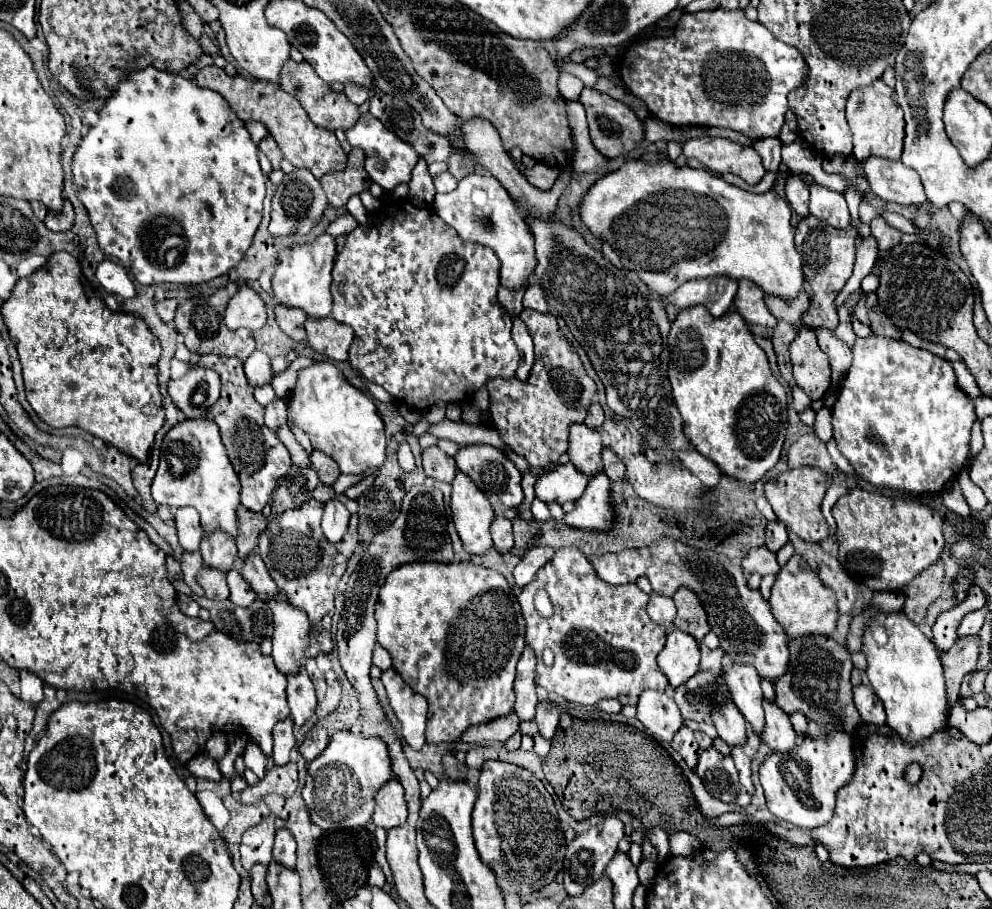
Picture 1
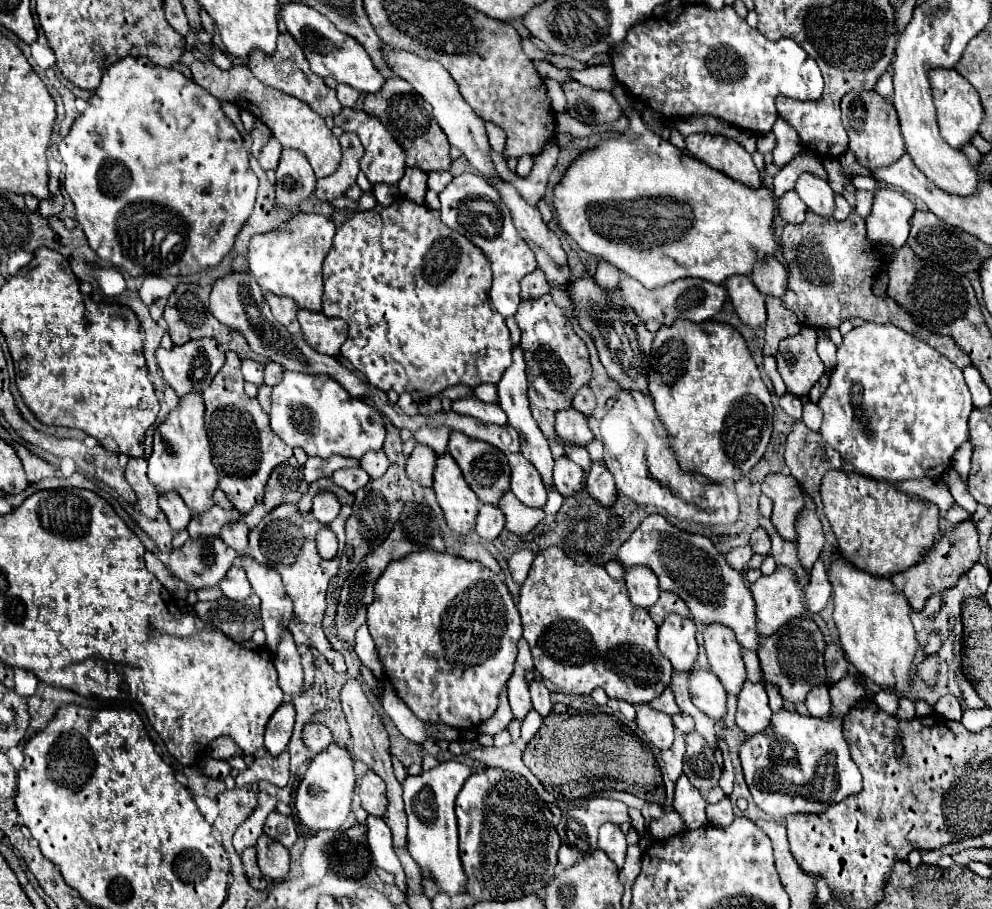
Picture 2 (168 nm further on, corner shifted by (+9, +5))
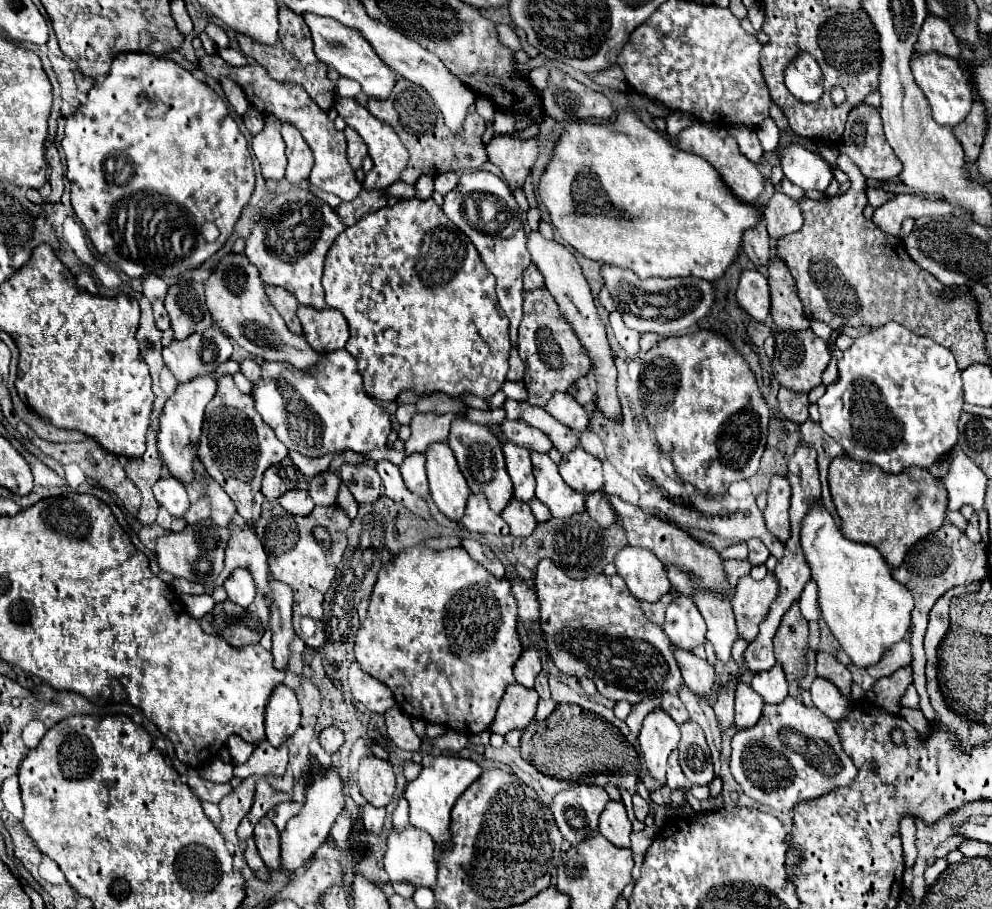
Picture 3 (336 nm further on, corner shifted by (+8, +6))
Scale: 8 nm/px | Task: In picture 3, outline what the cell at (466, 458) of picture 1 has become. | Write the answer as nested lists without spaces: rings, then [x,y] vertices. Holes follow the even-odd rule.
[[[457,417],[451,423],[451,431],[449,431],[449,439],[447,439],[449,447],[453,449],[459,469],[465,475],[469,489],[473,493],[483,493],[489,501],[489,507],[501,515],[501,511],[507,507],[507,503],[513,499],[513,483],[511,477],[505,469],[505,457],[501,451],[501,443],[499,439],[485,427],[485,425],[477,425],[467,421],[465,417]]]

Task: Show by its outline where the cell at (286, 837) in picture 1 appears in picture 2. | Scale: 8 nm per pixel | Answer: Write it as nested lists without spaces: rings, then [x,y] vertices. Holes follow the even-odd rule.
[[[272,812],[268,818],[266,818],[266,824],[264,824],[264,834],[276,842],[280,842],[282,846],[290,848],[296,838],[298,838],[298,826],[294,822],[292,816],[282,816],[280,812]]]

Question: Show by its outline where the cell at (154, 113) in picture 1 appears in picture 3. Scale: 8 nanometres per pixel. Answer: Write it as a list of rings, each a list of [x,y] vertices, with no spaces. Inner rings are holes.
[[[119,53],[113,59],[109,73],[101,81],[97,79],[95,85],[91,87],[91,91],[87,93],[85,105],[79,105],[75,109],[75,113],[67,117],[65,137],[63,137],[61,145],[63,145],[65,157],[67,157],[67,179],[69,179],[69,187],[71,187],[71,205],[73,205],[77,219],[85,225],[87,235],[89,235],[91,243],[95,245],[95,249],[99,251],[99,255],[105,255],[111,263],[115,263],[129,277],[145,277],[145,275],[173,277],[173,275],[181,275],[185,271],[191,271],[191,269],[203,265],[209,257],[213,257],[223,247],[227,237],[233,233],[233,225],[237,223],[241,209],[245,207],[245,203],[249,201],[249,197],[255,189],[255,173],[253,173],[253,163],[251,163],[247,141],[241,135],[235,119],[229,115],[229,109],[221,101],[221,97],[209,85],[205,85],[203,81],[197,81],[187,69],[179,67],[175,61],[157,57],[151,53]],[[153,93],[157,93],[157,97],[161,97],[161,101],[165,101],[165,105],[169,105],[169,117],[157,119],[157,121],[153,121],[153,117],[147,117],[145,109],[149,109],[149,101],[153,101]],[[203,221],[213,221],[219,229],[219,237],[213,243],[207,243],[201,235]]]

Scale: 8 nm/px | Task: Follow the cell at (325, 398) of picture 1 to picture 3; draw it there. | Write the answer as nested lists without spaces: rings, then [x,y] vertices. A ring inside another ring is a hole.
[[[345,349],[325,353],[317,365],[305,371],[283,361],[263,361],[261,381],[253,385],[251,397],[255,399],[257,413],[287,449],[295,449],[305,457],[323,457],[347,449],[369,453],[387,445],[391,431],[389,413],[365,395],[357,363]]]

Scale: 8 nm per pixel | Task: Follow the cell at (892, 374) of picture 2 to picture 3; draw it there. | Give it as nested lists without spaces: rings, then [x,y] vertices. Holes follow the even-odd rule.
[[[887,323],[881,329],[873,329],[871,333],[855,339],[855,343],[839,359],[837,367],[839,367],[839,379],[833,385],[827,387],[825,395],[817,401],[817,405],[819,405],[819,413],[821,413],[821,427],[823,427],[823,431],[829,437],[833,437],[837,443],[843,445],[847,457],[851,457],[855,461],[879,465],[881,469],[885,469],[889,473],[901,473],[901,471],[905,471],[911,465],[919,465],[919,467],[925,467],[925,469],[931,467],[939,457],[943,457],[957,443],[957,437],[959,437],[957,421],[959,421],[959,415],[961,415],[961,409],[963,409],[965,401],[963,401],[963,389],[961,389],[961,371],[959,371],[959,367],[955,363],[953,353],[947,347],[935,343],[929,337],[919,337],[919,335],[911,333],[909,329],[905,329],[899,323]]]

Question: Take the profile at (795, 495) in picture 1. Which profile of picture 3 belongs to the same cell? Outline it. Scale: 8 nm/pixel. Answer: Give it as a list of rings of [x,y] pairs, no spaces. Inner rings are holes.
[[[775,475],[769,485],[767,507],[765,507],[763,515],[765,515],[767,529],[781,543],[785,543],[789,539],[789,499],[791,499],[789,481],[785,481],[785,477]]]

